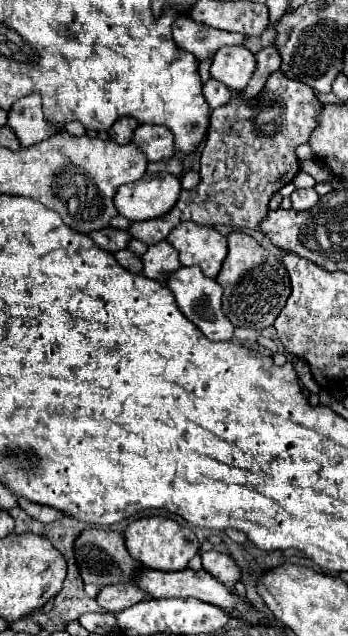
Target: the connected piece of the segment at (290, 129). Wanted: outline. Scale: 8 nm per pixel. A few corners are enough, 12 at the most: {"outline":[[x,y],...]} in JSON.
{"outline":[[269,77],[257,101],[211,113],[199,185],[147,245],[179,221],[259,229],[319,125],[315,91]]}

